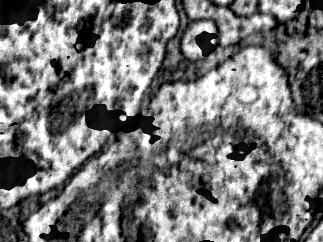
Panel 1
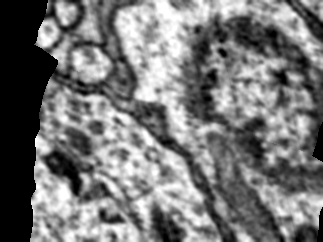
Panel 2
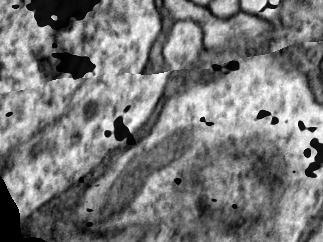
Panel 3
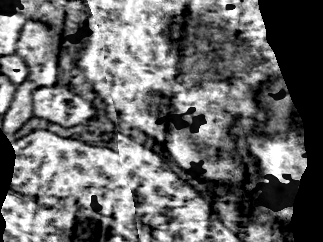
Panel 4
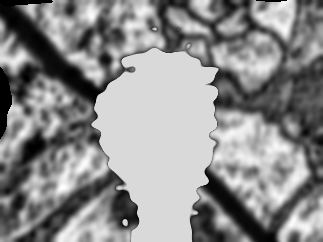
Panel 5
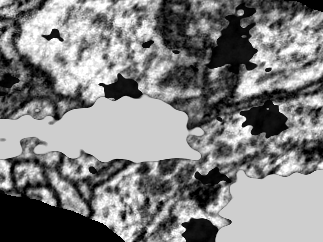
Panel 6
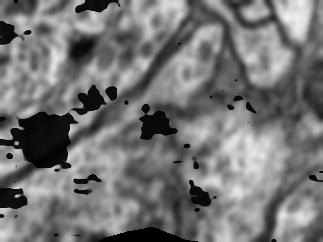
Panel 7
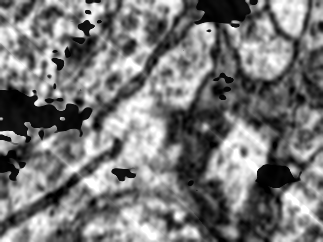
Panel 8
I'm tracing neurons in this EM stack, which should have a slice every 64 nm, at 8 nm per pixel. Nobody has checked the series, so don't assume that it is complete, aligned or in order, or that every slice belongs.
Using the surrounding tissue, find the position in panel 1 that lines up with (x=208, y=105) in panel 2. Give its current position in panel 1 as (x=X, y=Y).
(x=188, y=163)

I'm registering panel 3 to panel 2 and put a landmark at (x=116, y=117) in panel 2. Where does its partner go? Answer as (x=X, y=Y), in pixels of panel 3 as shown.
(x=139, y=46)

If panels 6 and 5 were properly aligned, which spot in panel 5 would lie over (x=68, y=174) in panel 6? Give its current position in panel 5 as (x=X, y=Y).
(x=197, y=43)

